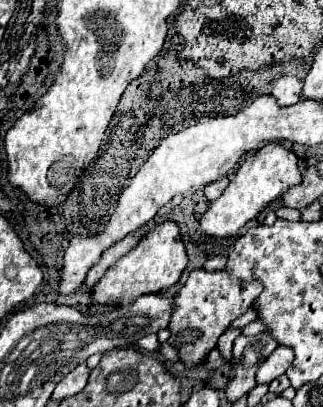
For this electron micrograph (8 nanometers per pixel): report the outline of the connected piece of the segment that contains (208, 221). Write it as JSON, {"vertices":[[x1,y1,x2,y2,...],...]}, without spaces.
{"vertices":[[267,143,259,151,247,155,223,195,213,201,207,213,201,217,201,229,213,237,229,237,237,233,247,221,255,219,261,209,279,199,287,189,301,183,301,171,297,161,297,155,281,143]]}

